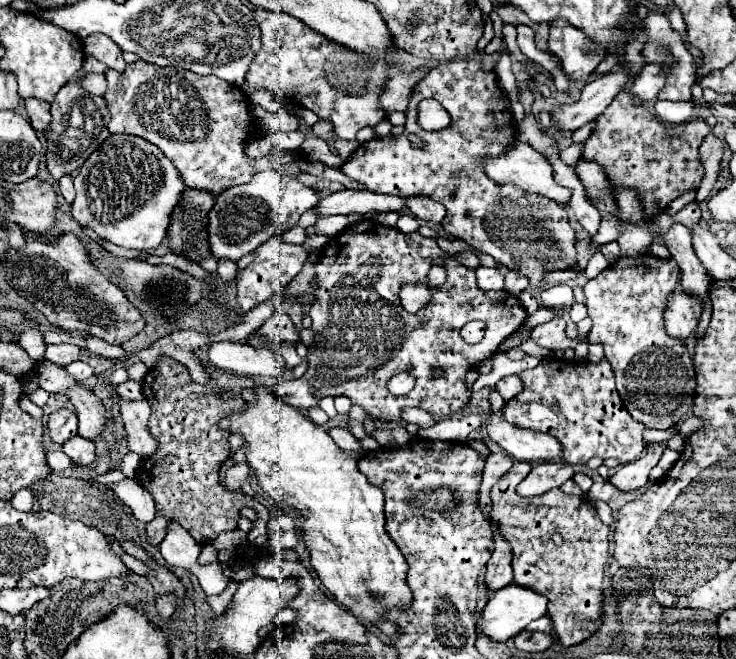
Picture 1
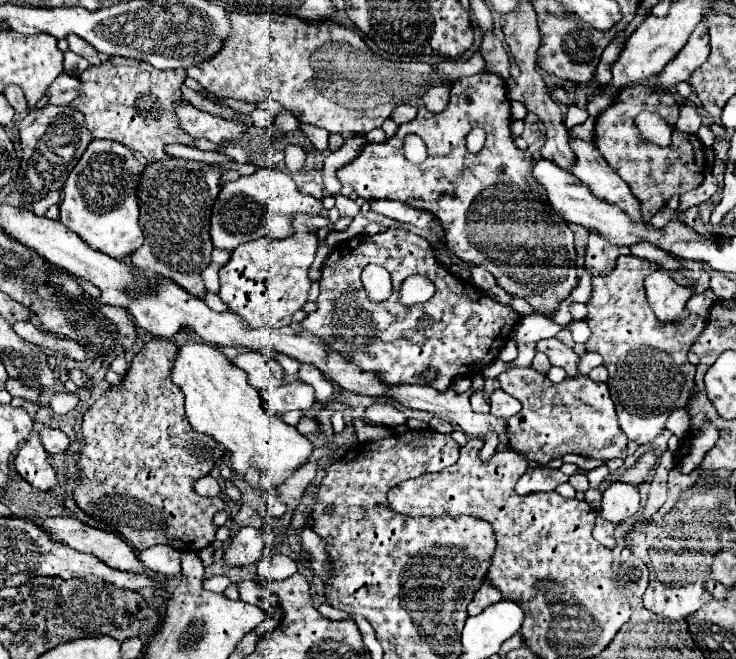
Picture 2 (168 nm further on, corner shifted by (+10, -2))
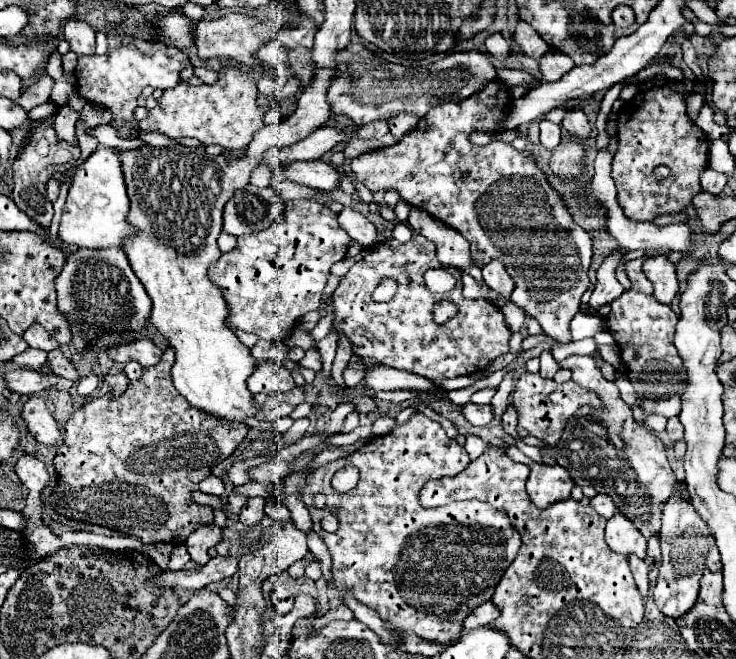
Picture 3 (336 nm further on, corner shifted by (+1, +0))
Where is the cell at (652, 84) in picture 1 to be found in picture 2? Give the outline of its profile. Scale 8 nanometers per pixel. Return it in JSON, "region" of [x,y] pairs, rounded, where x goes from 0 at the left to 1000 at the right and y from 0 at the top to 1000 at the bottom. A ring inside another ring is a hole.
{"region":[[[954,30],[946,39],[946,46],[940,49],[940,55],[932,64],[932,70],[927,73],[927,79],[921,79],[921,85],[913,91],[913,97],[908,97],[899,106],[897,124],[902,131],[916,131],[921,124],[932,124],[940,115],[940,109],[962,91],[962,82],[965,82],[962,39]]]}

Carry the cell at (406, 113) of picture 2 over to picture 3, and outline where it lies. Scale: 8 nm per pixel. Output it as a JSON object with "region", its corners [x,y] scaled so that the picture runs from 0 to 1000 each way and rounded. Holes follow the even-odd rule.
{"region":[[[550,170],[550,173],[539,173],[537,179],[529,182],[529,197],[537,209],[548,209],[561,191],[567,191],[569,185],[569,176],[558,173],[558,170]]]}

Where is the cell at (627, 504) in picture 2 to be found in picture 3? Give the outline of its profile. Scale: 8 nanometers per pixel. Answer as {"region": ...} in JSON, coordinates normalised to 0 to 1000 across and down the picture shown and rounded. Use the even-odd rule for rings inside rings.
{"region":[[[841,774],[836,777],[833,786],[825,789],[822,816],[830,835],[849,841],[849,844],[865,841],[868,847],[876,847],[879,816],[874,816],[874,810],[863,804],[863,795],[855,786],[849,786],[846,780],[841,780]]]}

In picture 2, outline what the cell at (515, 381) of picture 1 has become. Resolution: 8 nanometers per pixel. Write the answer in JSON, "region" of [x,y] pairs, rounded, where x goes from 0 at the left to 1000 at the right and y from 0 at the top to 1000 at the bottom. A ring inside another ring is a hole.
{"region":[[[674,592],[666,601],[666,616],[668,616],[666,628],[677,631],[677,634],[685,634],[685,637],[690,637],[693,631],[707,625],[707,610],[701,604],[696,604],[693,598],[682,595],[682,592]]]}

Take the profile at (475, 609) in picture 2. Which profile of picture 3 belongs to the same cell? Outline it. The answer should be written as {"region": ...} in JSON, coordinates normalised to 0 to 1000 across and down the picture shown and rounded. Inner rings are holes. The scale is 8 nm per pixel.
{"region":[[[659,914],[659,917],[648,920],[648,923],[632,938],[629,950],[632,950],[632,956],[640,956],[640,953],[654,950],[654,947],[667,947],[667,944],[673,944],[675,938],[678,938],[678,926],[673,923],[673,917],[670,917],[670,914]]]}

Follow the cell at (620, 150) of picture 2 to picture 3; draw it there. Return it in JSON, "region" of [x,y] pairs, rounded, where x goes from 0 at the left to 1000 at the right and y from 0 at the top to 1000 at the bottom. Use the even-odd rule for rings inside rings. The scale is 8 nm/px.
{"region":[[[906,131],[871,137],[860,152],[855,152],[844,164],[844,170],[838,176],[838,215],[841,215],[841,225],[833,237],[830,267],[838,279],[841,310],[857,334],[876,337],[876,334],[890,334],[898,325],[920,325],[939,310],[944,294],[950,294],[950,288],[952,288],[950,267],[963,249],[963,209],[952,194],[947,194],[933,179],[931,149],[923,140],[917,140]],[[895,249],[904,249],[912,258],[912,267],[898,276],[890,273],[890,267],[887,267],[887,255]]]}

